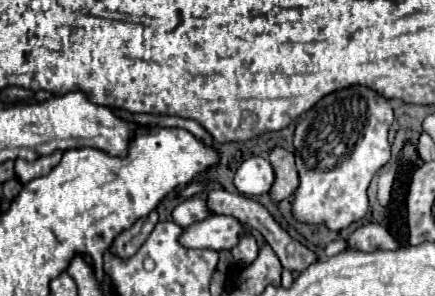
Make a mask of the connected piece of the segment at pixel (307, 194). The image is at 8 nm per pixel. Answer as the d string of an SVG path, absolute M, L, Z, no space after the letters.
M350 86L336 90L318 100L304 118L296 124L294 132L294 156L300 176L296 198L292 204L292 216L304 224L324 224L328 230L340 232L352 222L360 220L368 212L368 186L374 174L390 160L388 130L394 122L394 110L388 98L366 86Z

